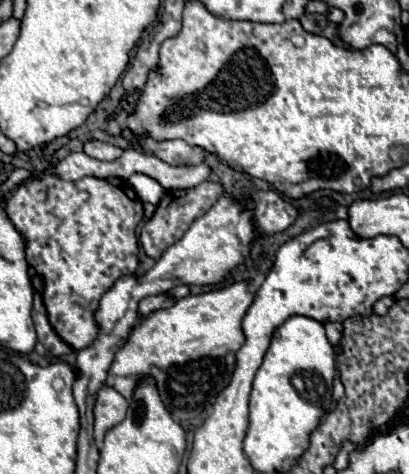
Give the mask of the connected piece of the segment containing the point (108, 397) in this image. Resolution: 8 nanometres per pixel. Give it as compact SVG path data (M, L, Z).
M103 386L94 404L94 440L101 444L108 430L117 426L127 412L127 400L113 388Z

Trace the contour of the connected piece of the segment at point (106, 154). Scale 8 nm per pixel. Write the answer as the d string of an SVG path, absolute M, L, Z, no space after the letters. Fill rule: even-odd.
M89 140L89 142L85 142L83 152L91 158L97 158L97 160L115 160L123 154L123 148L117 148L113 144L105 144L99 140Z

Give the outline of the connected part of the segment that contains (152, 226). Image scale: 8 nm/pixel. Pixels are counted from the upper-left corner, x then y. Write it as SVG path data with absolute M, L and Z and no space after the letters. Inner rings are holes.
M205 180L199 186L193 186L187 190L169 190L163 196L163 200L159 202L153 218L143 226L143 230L139 234L139 240L143 244L145 254L157 260L167 250L167 246L175 244L189 230L189 226L195 218L203 216L217 202L217 198L221 194L223 194L223 186L219 182L211 182L211 180Z

